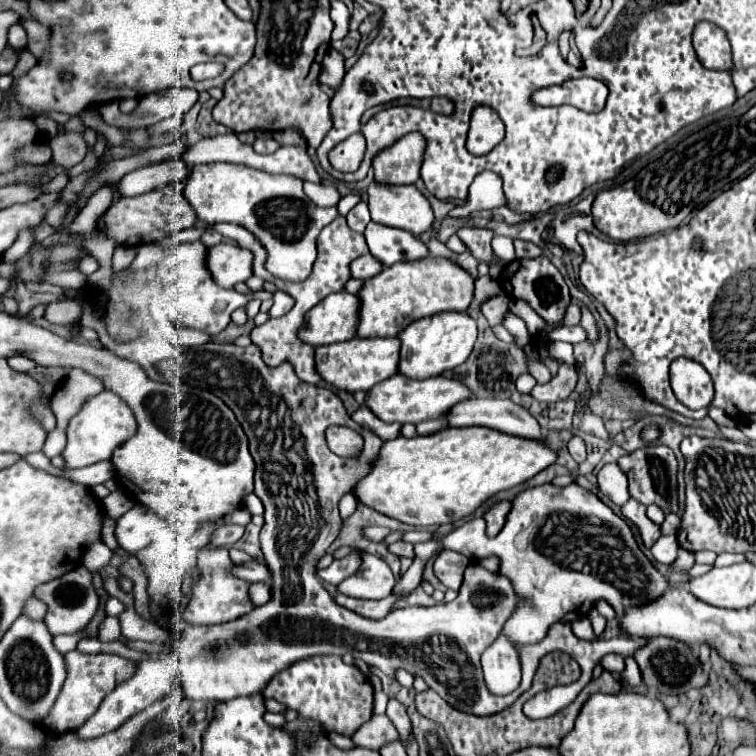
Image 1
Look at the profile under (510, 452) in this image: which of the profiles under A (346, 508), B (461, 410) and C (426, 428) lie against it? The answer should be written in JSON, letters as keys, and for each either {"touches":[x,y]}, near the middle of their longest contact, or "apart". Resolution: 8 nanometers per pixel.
{"A":{"touches":[355,496]},"B":{"touches":[496,431]},"C":{"touches":[430,434]}}

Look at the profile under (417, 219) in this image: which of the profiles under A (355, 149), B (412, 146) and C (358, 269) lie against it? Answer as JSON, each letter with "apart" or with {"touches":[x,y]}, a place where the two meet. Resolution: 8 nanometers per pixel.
{"A":"apart","B":{"touches":[392,183]},"C":"apart"}

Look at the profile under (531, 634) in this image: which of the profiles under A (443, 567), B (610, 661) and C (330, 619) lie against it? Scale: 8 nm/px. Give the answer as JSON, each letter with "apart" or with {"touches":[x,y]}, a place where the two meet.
{"A":{"touches":[458,552]},"B":"apart","C":{"touches":[519,648]}}

